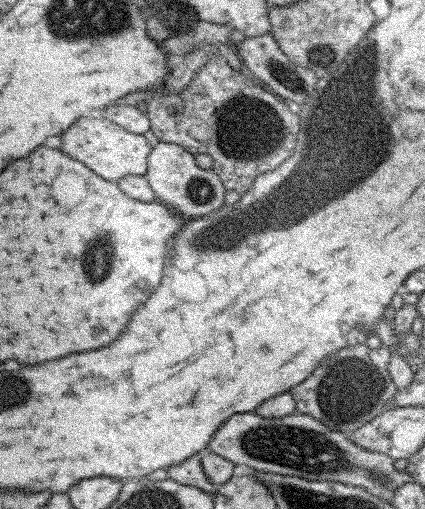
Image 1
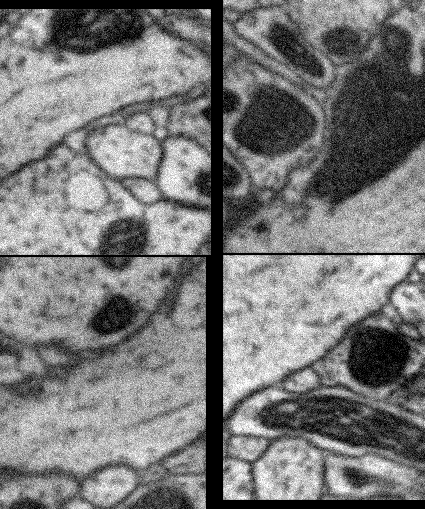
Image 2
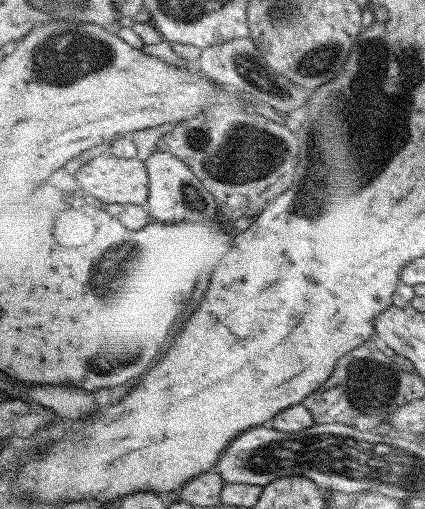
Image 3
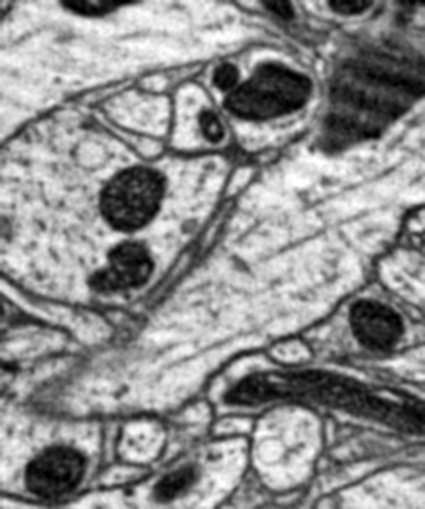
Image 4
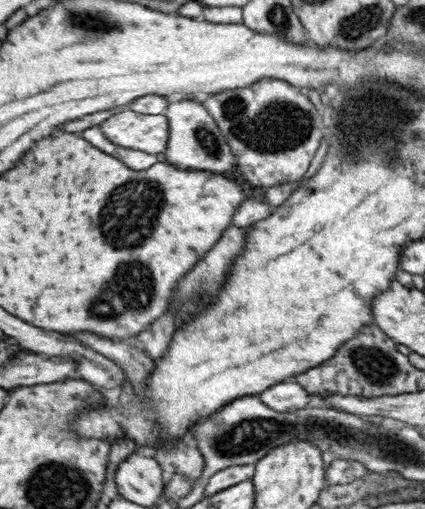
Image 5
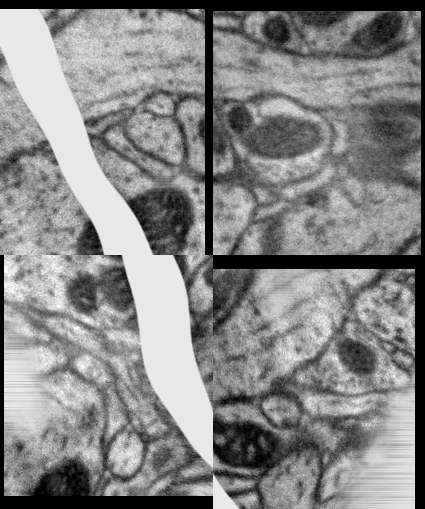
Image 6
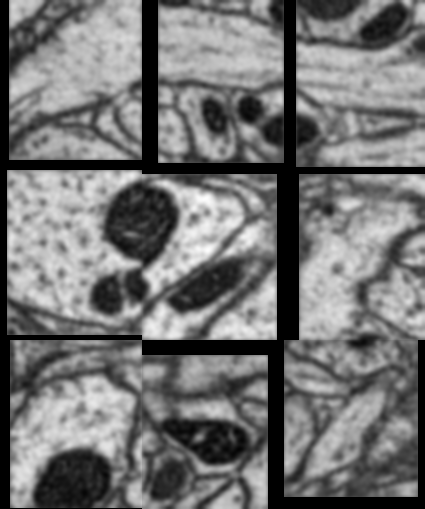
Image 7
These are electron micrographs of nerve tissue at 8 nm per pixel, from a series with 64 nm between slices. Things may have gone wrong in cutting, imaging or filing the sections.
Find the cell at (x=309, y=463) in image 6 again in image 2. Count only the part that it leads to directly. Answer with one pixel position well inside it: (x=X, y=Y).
(x=289, y=477)

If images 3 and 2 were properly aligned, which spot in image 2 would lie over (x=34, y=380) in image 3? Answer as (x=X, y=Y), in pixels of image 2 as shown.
(x=33, y=334)

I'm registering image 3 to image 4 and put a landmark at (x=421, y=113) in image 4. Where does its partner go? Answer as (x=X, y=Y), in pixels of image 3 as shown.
(x=402, y=166)

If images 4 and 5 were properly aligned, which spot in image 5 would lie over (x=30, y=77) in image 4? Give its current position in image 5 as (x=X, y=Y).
(x=28, y=105)

